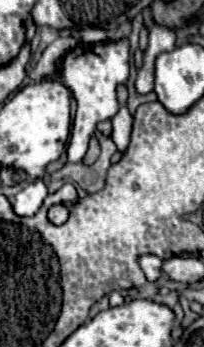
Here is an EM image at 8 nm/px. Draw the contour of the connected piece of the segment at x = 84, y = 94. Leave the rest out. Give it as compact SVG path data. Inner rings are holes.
M121 39L119 43L79 43L75 49L65 53L61 67L59 67L61 83L69 89L69 93L77 101L77 113L73 119L69 143L67 143L67 161L69 163L81 163L87 153L87 143L91 133L95 131L95 125L99 121L111 119L117 109L117 95L115 87L117 83L125 83L129 77L129 41Z

